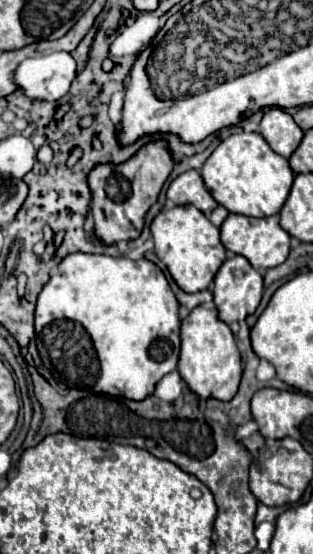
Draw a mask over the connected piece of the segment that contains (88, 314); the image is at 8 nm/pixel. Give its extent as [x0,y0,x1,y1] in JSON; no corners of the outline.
[34,253,180,401]

